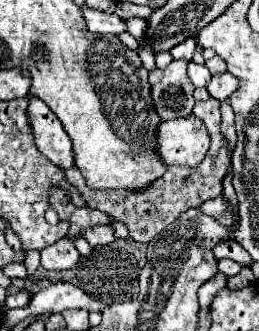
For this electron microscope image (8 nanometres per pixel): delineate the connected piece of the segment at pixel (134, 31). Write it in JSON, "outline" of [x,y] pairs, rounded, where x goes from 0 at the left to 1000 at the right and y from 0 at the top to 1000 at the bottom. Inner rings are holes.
{"outline":[[[498,54],[483,60],[490,85],[498,85],[498,103],[521,115],[521,121],[560,121],[560,97],[568,97],[568,60],[560,54]]]}

